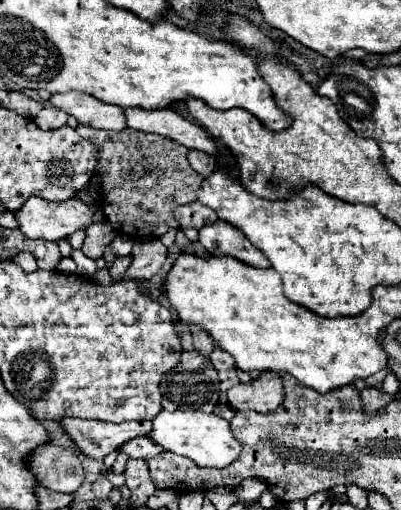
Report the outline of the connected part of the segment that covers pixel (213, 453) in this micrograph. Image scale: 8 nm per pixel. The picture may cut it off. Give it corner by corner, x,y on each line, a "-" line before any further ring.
163,409
153,419
153,431
149,437
161,447
165,447
167,451
193,459
199,467
223,469
241,455
241,443
233,437
229,429
229,421
213,413
203,413
203,411
173,411
171,413

